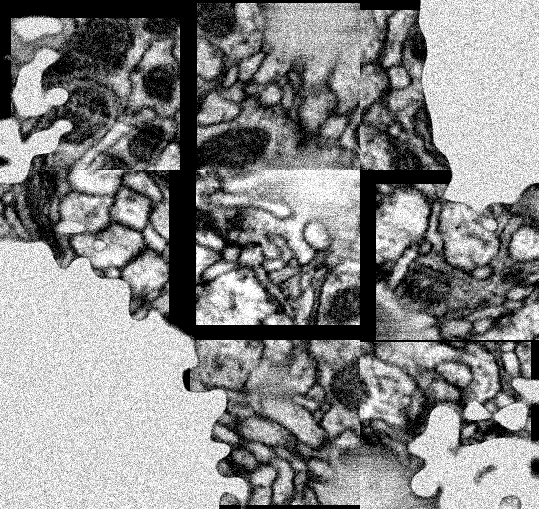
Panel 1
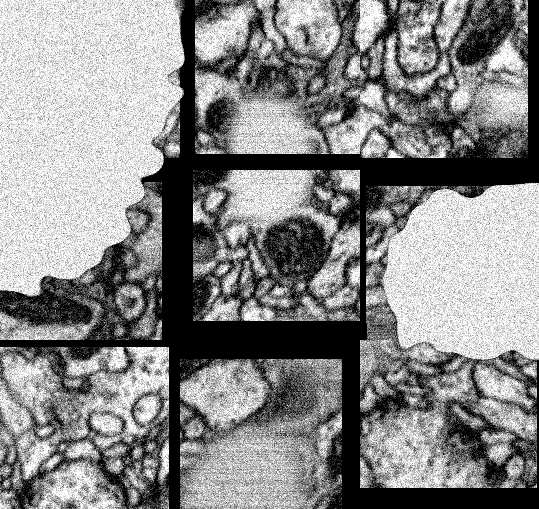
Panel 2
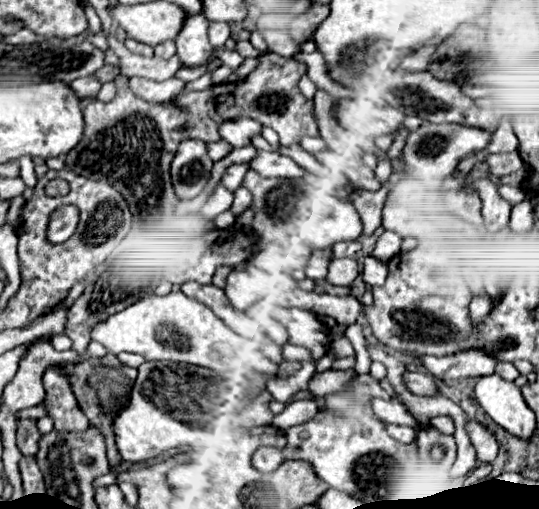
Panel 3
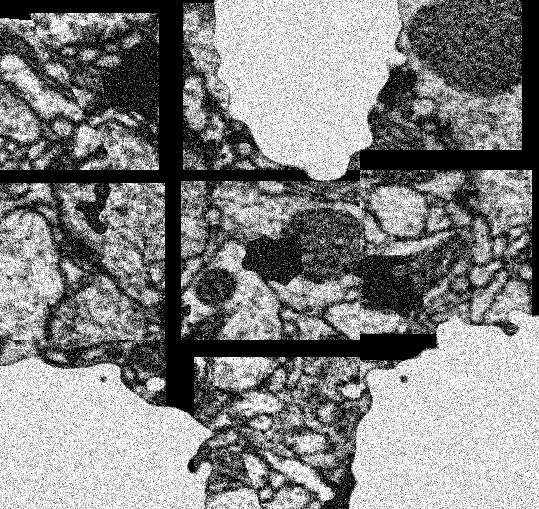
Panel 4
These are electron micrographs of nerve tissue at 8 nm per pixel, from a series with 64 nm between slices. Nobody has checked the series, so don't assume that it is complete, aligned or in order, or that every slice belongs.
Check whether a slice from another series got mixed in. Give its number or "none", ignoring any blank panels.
4

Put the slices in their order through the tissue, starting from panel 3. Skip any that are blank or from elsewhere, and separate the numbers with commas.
3, 1, 2

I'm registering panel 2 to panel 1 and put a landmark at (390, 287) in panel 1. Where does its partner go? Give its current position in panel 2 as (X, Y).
(235, 89)

